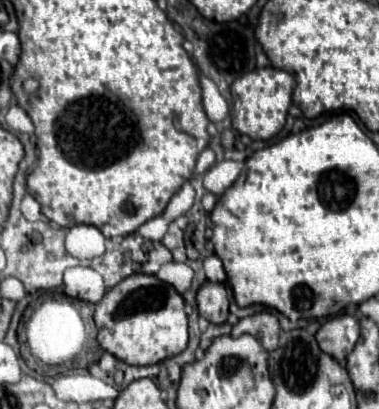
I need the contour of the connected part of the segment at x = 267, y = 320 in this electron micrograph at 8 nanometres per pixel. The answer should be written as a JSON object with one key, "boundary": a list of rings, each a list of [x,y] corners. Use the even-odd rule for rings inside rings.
{"boundary":[[[262,311],[250,317],[244,317],[238,321],[238,325],[232,327],[232,337],[240,337],[240,335],[252,335],[258,337],[262,333],[262,347],[266,351],[274,351],[278,347],[278,335],[280,335],[280,325],[276,315]]]}

